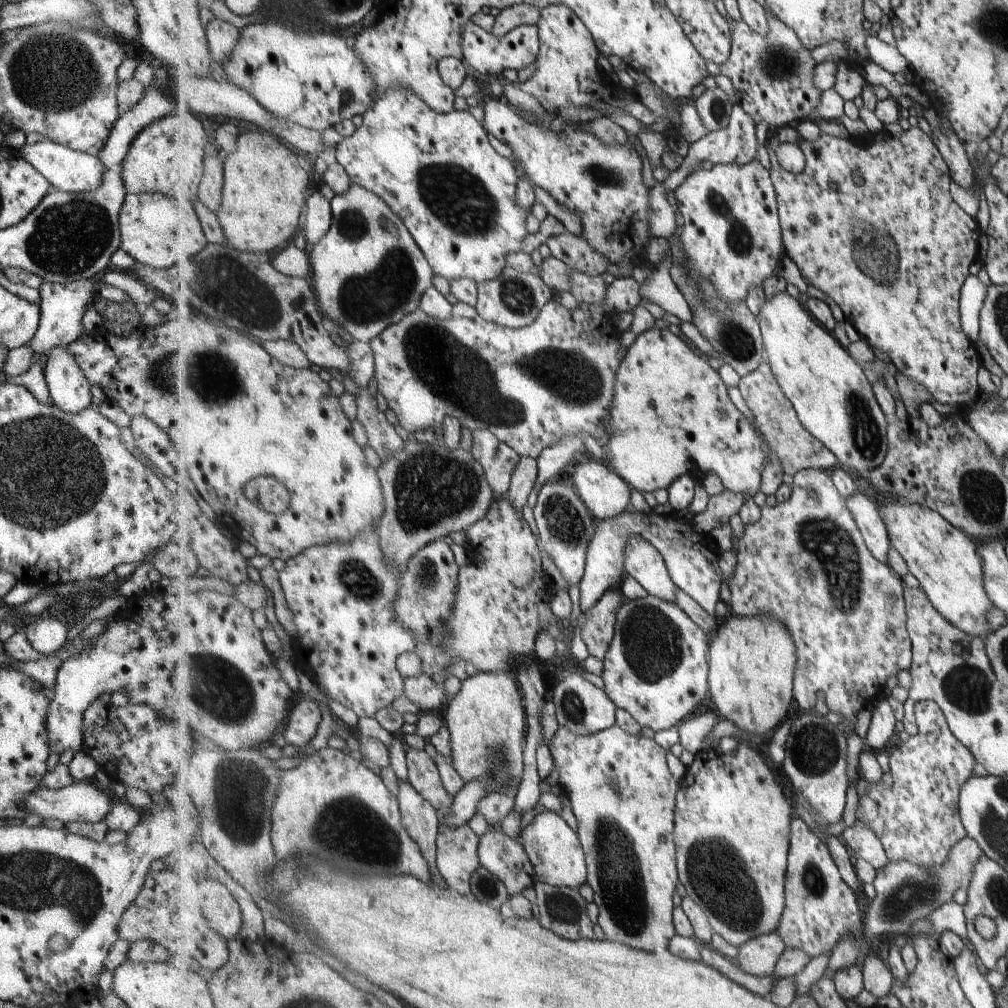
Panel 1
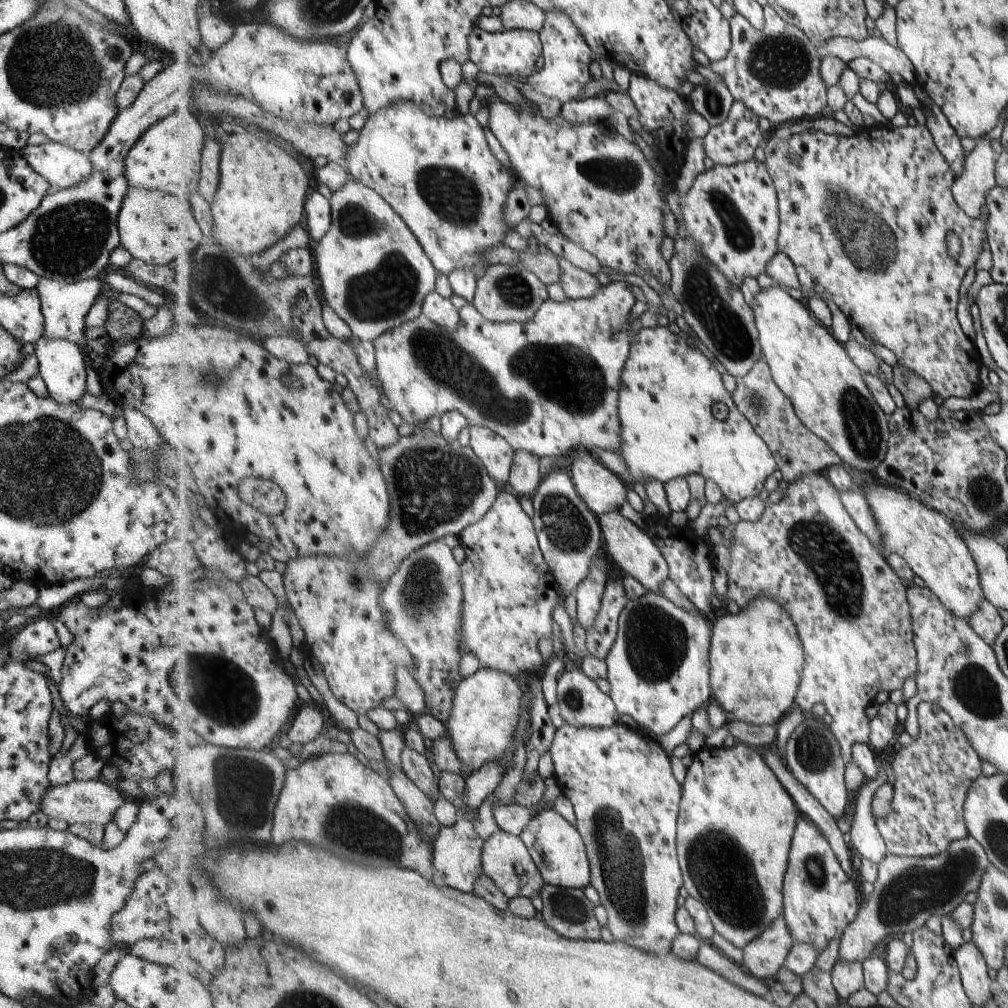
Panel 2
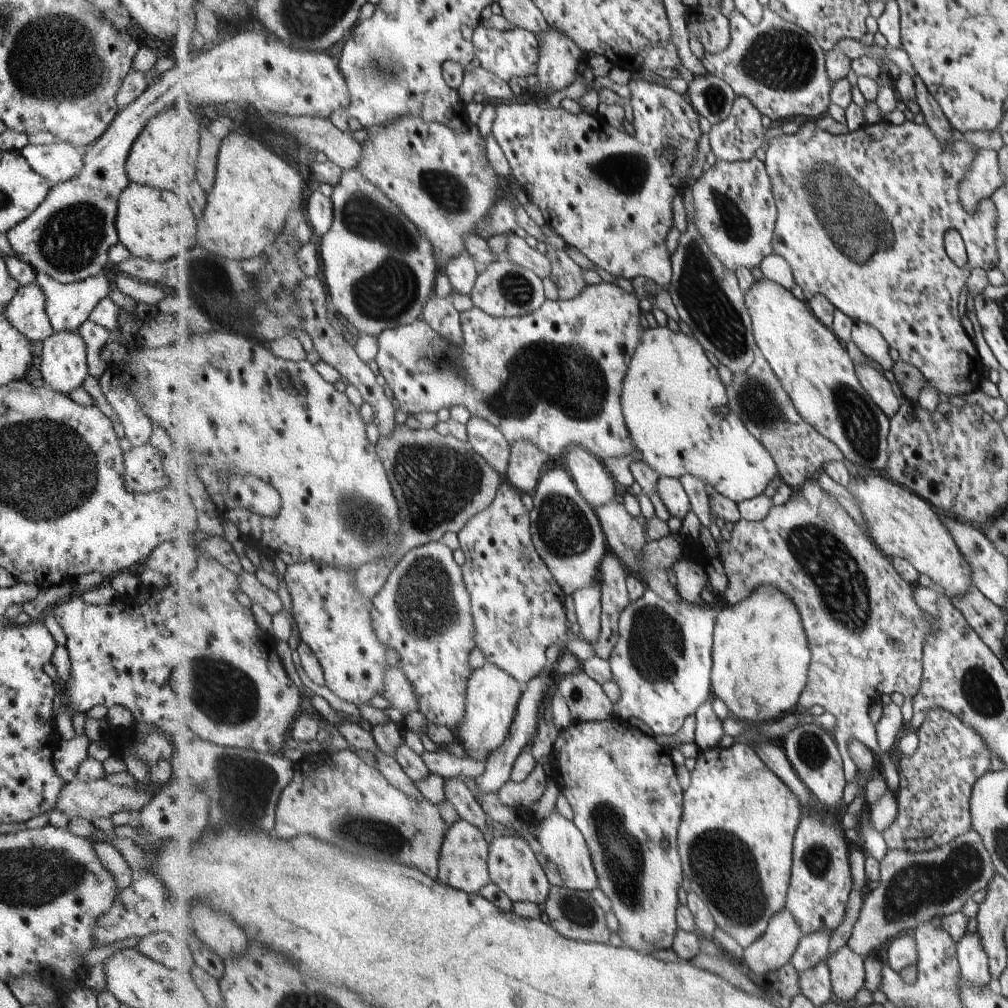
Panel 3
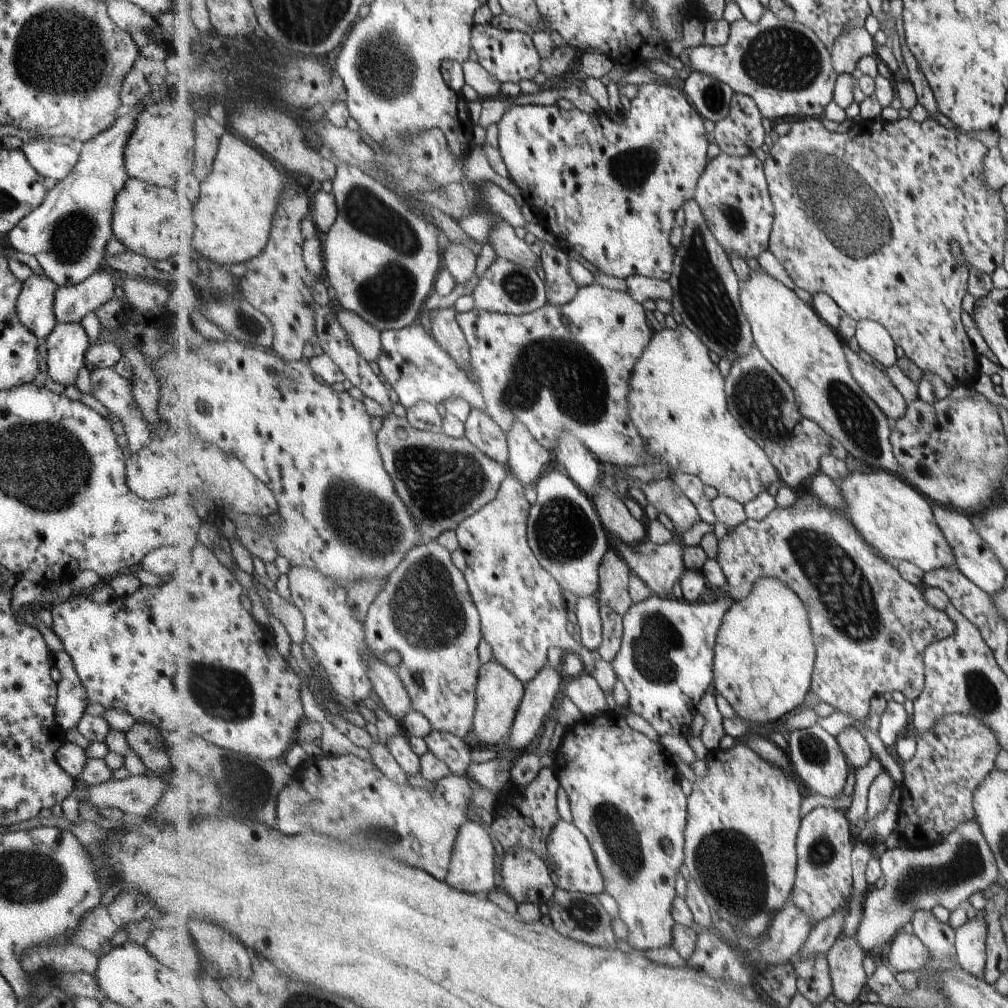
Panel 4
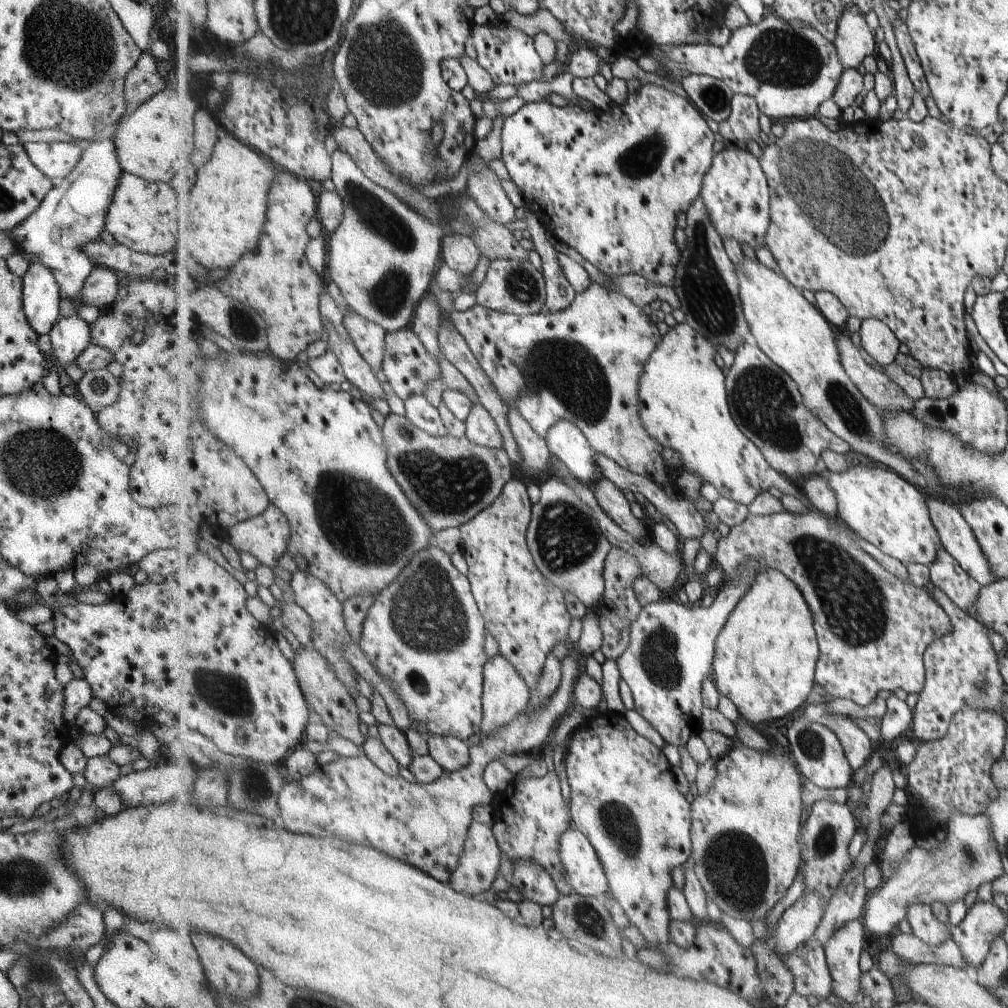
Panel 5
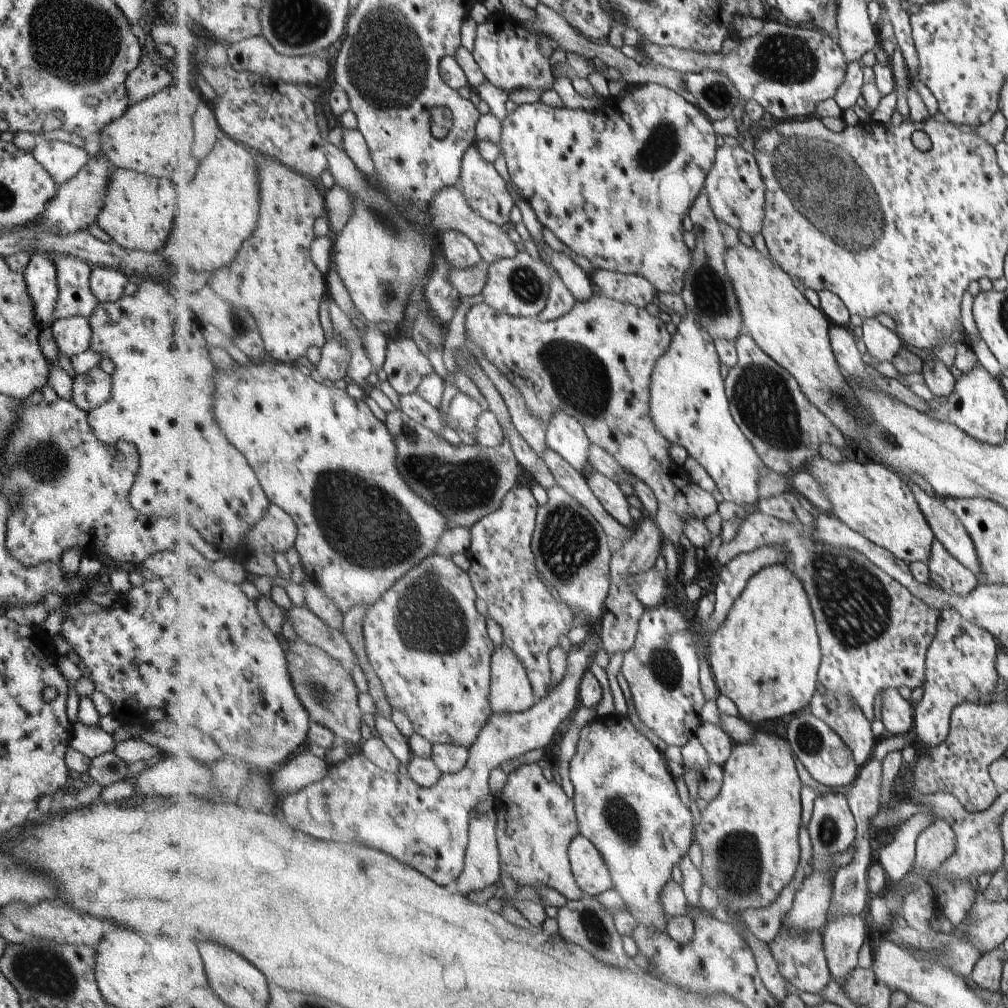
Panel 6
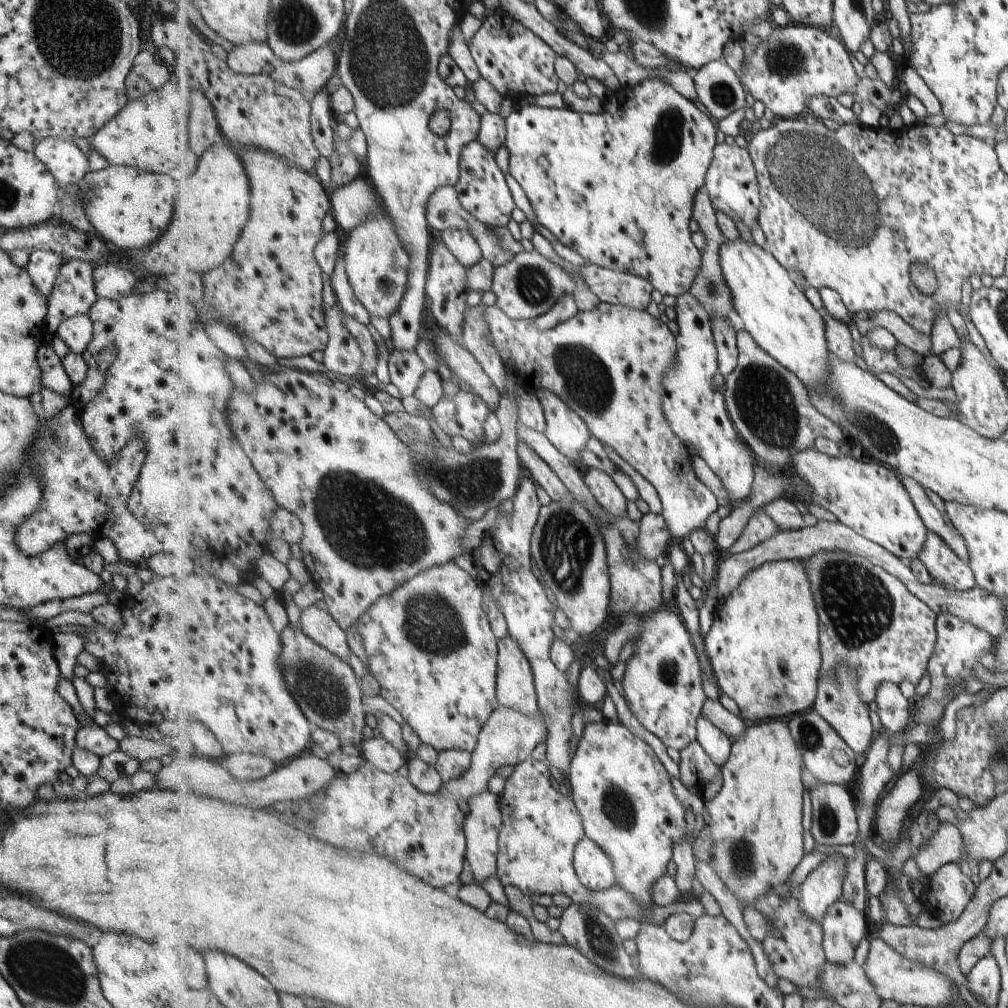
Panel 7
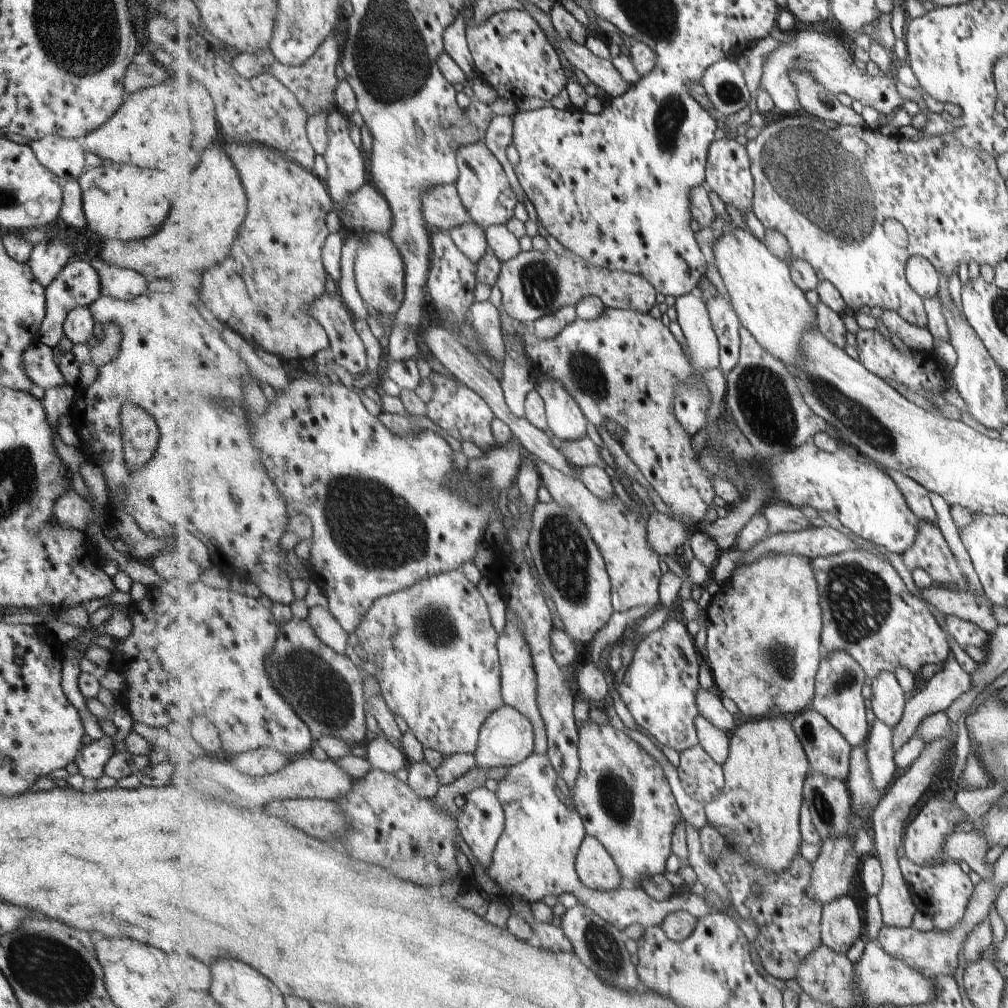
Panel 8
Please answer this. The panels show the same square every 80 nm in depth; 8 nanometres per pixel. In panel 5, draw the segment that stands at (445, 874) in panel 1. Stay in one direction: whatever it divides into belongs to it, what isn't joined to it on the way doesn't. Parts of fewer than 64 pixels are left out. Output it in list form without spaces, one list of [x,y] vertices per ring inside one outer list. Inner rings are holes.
[[[472,821],[466,852],[451,884],[456,891],[482,897],[502,870],[502,850],[493,826]]]

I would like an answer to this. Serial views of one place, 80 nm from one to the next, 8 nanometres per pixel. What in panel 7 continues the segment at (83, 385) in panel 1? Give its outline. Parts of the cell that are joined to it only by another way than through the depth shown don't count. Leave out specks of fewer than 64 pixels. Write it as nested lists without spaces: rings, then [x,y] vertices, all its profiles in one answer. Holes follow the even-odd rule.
[[[85,313],[66,318],[57,327],[55,336],[61,338],[71,352],[79,354],[92,339],[91,319]]]

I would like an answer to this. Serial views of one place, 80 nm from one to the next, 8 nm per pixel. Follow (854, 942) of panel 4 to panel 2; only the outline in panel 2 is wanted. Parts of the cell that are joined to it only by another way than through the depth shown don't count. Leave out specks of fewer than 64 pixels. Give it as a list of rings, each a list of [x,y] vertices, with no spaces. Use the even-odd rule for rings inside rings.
[[[839,958],[831,970],[832,979],[841,998],[849,998],[866,986],[864,963]]]

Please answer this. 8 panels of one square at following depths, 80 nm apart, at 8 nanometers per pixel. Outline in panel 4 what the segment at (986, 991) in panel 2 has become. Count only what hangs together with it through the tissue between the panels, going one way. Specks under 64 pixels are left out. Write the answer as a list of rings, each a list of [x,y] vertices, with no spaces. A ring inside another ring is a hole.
[[[982,909],[977,911],[976,915],[974,919],[969,919],[956,930],[956,956],[959,966],[971,974],[983,978],[988,959],[986,947],[988,922]]]

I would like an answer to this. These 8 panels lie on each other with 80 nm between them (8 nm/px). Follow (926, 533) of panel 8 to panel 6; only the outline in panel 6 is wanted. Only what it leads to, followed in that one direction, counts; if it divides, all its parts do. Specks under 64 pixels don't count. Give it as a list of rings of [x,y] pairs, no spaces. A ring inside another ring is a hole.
[[[939,539],[933,541],[927,564],[930,568],[931,582],[941,585],[950,593],[966,595],[980,584],[978,576],[953,556]]]

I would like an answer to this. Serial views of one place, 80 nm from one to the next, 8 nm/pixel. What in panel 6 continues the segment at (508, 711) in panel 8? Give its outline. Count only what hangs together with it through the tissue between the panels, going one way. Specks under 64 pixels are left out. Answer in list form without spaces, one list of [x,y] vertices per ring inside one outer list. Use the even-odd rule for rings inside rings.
[[[575,648],[568,654],[565,678],[543,700],[522,713],[493,713],[470,748],[468,765],[455,774],[444,774],[431,788],[418,786],[410,776],[383,770],[363,753],[333,765],[318,783],[286,795],[280,802],[287,822],[308,835],[328,841],[354,842],[387,853],[421,871],[439,886],[457,882],[464,872],[473,808],[491,797],[492,772],[503,762],[549,746],[560,735],[559,726],[577,706],[580,682],[593,650]]]

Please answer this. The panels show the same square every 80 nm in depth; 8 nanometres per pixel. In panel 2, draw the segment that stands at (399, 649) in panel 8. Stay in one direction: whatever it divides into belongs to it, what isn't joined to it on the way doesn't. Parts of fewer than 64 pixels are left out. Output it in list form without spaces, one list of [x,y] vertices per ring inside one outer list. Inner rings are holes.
[[[441,540],[429,543],[412,552],[384,586],[380,594],[380,607],[390,632],[406,645],[413,656],[410,670],[423,687],[428,701],[427,712],[447,724],[452,716],[458,686],[465,680],[462,673],[462,660],[466,652],[462,637],[464,584],[462,583],[462,565],[456,559],[454,549],[445,540]]]

